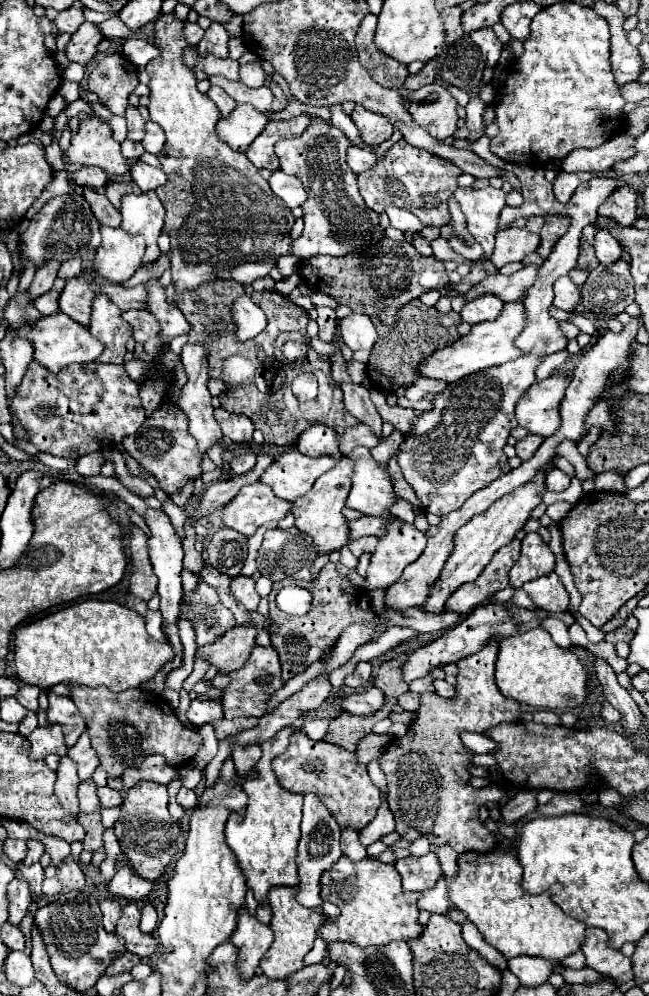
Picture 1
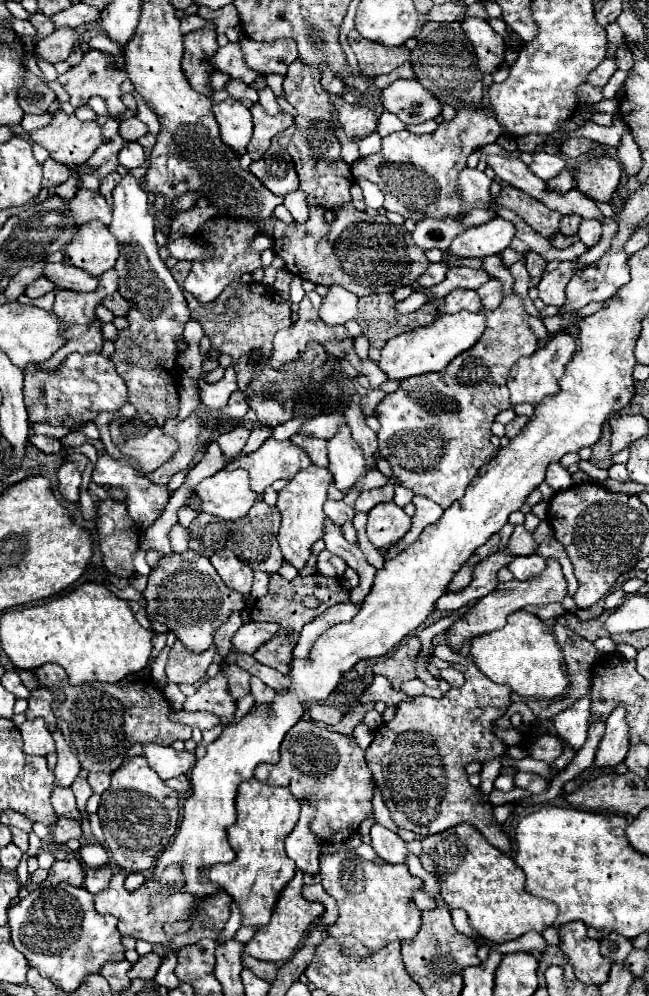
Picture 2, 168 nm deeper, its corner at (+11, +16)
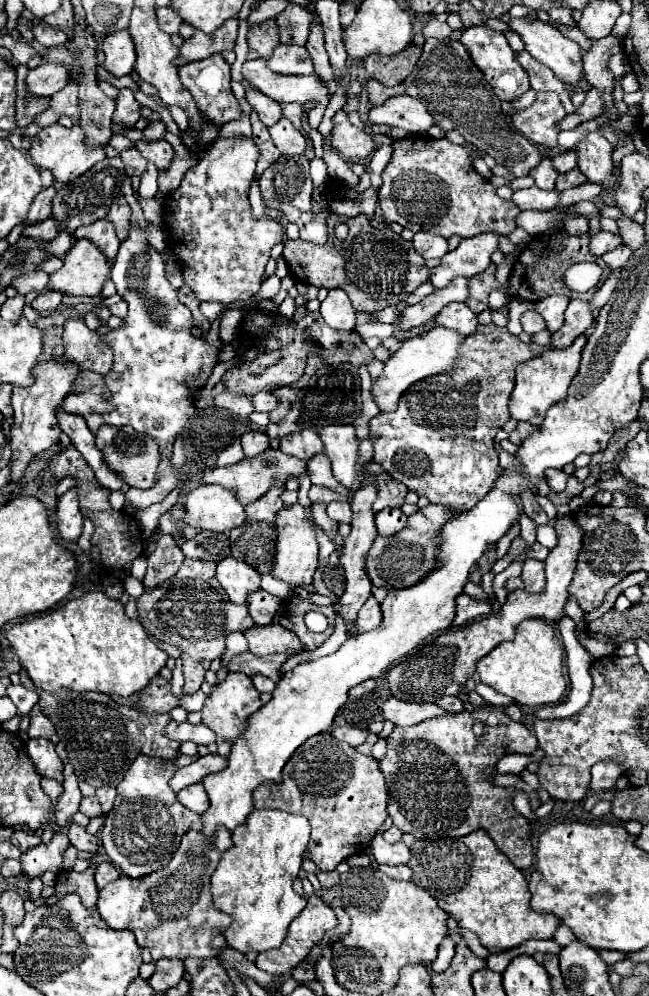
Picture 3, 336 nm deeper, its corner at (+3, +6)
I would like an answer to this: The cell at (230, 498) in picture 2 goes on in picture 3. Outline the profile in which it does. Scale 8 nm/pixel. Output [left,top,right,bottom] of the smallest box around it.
[184,484,246,532]

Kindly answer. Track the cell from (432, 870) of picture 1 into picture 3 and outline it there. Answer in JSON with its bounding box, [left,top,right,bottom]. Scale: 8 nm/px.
[432,934,454,972]

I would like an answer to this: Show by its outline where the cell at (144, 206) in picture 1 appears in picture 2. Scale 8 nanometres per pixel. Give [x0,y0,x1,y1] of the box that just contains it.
[108,174,190,428]

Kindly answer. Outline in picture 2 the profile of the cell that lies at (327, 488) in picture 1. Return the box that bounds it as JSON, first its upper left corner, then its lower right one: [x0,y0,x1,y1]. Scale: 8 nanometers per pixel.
[276,466,332,570]

